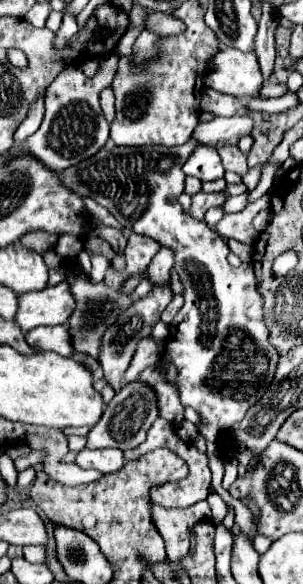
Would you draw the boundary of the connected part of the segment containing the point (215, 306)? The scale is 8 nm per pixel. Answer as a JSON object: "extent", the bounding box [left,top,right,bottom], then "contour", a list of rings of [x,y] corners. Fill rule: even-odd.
{"extent":[56,137,278,541],"contour":[[[192,137],[188,143],[180,147],[156,145],[156,147],[138,147],[134,151],[132,147],[118,147],[118,151],[100,149],[90,159],[84,159],[78,165],[72,165],[66,171],[56,173],[56,177],[64,187],[68,187],[78,197],[90,197],[98,205],[106,207],[126,227],[126,231],[148,235],[156,239],[160,245],[174,249],[176,253],[174,271],[180,275],[180,281],[184,285],[184,307],[178,311],[178,315],[170,323],[170,337],[166,339],[166,351],[172,355],[172,363],[178,369],[176,387],[180,393],[182,405],[194,407],[200,413],[200,417],[206,421],[206,425],[198,427],[198,431],[206,437],[206,443],[208,443],[206,455],[208,455],[212,473],[211,485],[225,503],[234,506],[236,525],[242,529],[242,533],[250,541],[254,541],[256,525],[252,519],[252,511],[223,489],[221,483],[225,468],[223,461],[214,457],[214,449],[216,449],[216,435],[240,423],[246,411],[264,395],[264,391],[268,389],[268,383],[272,383],[272,375],[278,363],[278,353],[268,343],[268,329],[264,325],[262,299],[256,291],[256,277],[254,277],[252,263],[243,262],[238,268],[230,267],[226,261],[230,253],[226,239],[218,231],[214,231],[208,223],[192,219],[186,213],[186,209],[178,203],[178,197],[184,193],[184,177],[186,177],[182,171],[182,165],[194,153],[196,147],[200,147],[200,141]]]}

